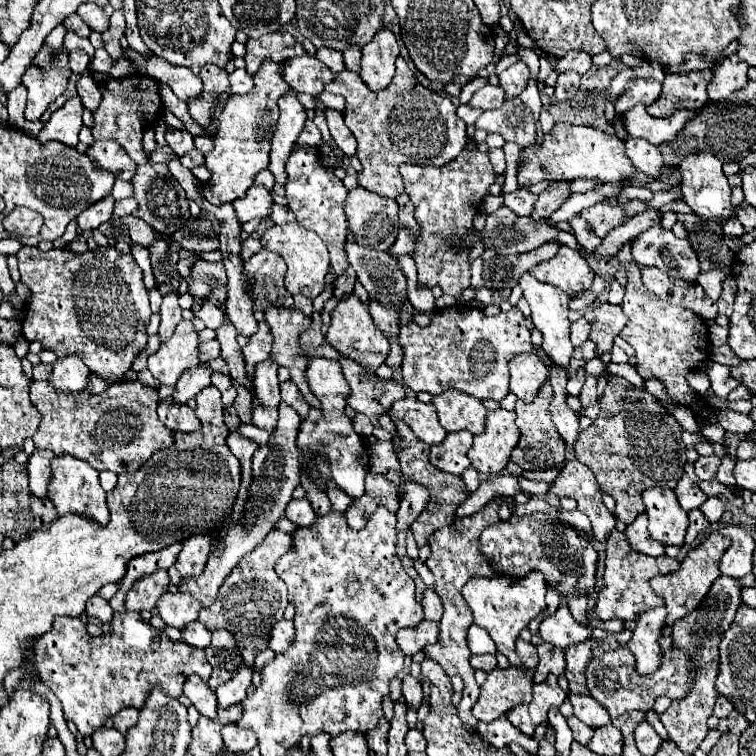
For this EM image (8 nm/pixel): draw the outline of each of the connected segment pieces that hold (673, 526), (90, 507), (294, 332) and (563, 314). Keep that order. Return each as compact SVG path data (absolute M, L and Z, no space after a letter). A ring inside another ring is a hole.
M650 487L644 489L642 499L650 519L650 535L664 545L682 545L688 529L688 517L674 491L668 487Z
M54 457L52 461L52 479L48 483L48 499L54 503L58 515L68 515L68 513L76 513L82 515L90 521L94 521L96 525L104 527L108 525L108 507L106 507L106 493L100 487L98 481L98 471L94 467L90 467L88 463L76 459L76 457Z
M268 305L264 309L264 321L268 323L268 327L274 335L270 357L278 365L288 367L290 379L298 385L304 399L312 407L320 407L318 399L312 395L312 391L308 389L308 383L304 381L304 371L306 371L308 361L306 361L306 357L302 357L302 353L298 349L298 335L310 325L310 317L300 313L300 321L298 321L298 319L292 319L292 313L294 313L294 309L286 309L286 307Z
M532 275L520 277L520 287L522 287L522 291L524 291L524 297L526 297L528 303L530 303L530 309L532 309L532 315L530 315L530 317L532 317L532 323L534 323L536 329L540 329L542 335L544 335L542 349L546 351L546 355L548 355L556 365L568 369L568 361L570 361L570 357L572 357L572 353L574 353L574 345L570 343L570 321L568 321L568 301L570 301L570 297L568 297L564 291L560 291L560 289L548 285L548 283L536 281Z

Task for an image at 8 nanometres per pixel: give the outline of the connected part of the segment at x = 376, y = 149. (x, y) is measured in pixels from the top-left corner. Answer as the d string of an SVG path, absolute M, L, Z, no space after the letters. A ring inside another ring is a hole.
M402 57L396 59L396 75L392 83L382 91L368 89L360 75L348 69L340 71L324 91L344 95L344 123L358 141L356 157L362 161L358 183L382 197L396 199L404 191L402 175L398 171L402 163L416 161L446 165L454 161L466 145L466 123L458 119L452 99L420 85Z

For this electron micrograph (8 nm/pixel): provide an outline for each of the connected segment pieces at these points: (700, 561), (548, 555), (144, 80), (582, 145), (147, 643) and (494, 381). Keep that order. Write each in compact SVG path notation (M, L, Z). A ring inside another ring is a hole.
M718 531L710 533L708 539L698 545L696 549L692 549L684 561L680 563L680 569L676 573L668 573L668 575L656 575L652 577L652 587L654 587L654 593L658 593L662 599L664 599L664 607L668 611L668 617L666 617L666 623L662 627L662 635L670 635L670 627L676 619L680 617L686 617L690 611L694 611L698 607L698 603L702 601L702 597L708 593L710 585L720 577L720 571L718 571L718 561L720 557L724 555L726 547L730 545L730 539L720 535Z
M514 513L508 521L490 525L480 537L480 549L486 559L496 565L498 575L524 577L526 573L538 569L560 593L588 593L594 587L598 559L594 547L586 541L584 533L562 521L552 523L544 513L532 513L524 517L518 517Z
M136 73L136 75L122 77L122 79L106 79L106 81L98 83L98 87L102 91L102 101L100 101L98 109L92 111L94 141L104 141L104 139L116 141L126 149L126 153L130 155L132 161L136 161L136 163L148 161L146 153L142 151L142 135L148 125L152 127L162 117L160 83L148 75Z
M570 123L554 125L550 135L544 135L542 147L528 147L522 149L520 159L522 165L518 169L518 185L528 187L538 181L566 181L566 179L596 179L600 183L628 183L634 187L646 187L652 181L660 181L676 171L674 165L662 165L660 173L646 175L634 167L634 163L626 157L626 143L612 133L594 129L594 127L580 127Z
M114 607L114 617L118 623L124 623L124 625L114 625L112 621L108 635L88 637L88 631L80 617L56 617L52 629L46 635L42 635L44 637L44 665L36 665L36 667L44 669L42 681L60 699L64 717L76 723L76 729L82 735L90 735L96 727L102 727L106 717L112 717L116 711L124 707L140 709L140 705L144 703L144 697L154 685L160 685L166 693L170 693L172 697L178 697L182 693L182 685L188 675L196 673L204 681L208 681L212 673L212 667L206 661L204 649L194 649L192 645L184 641L172 641L164 631L154 629L150 623L142 621L138 613L128 613L124 607L122 609ZM168 657L170 657L170 669L162 669L168 663Z
M454 305L432 313L431 323L420 327L408 323L400 329L398 341L404 351L402 357L402 383L420 393L428 391L440 395L448 389L458 389L476 399L500 401L510 393L508 389L508 361L518 353L532 351L530 329L518 307L502 311L496 317L466 307Z

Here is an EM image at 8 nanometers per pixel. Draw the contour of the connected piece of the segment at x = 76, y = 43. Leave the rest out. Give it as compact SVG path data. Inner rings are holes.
M66 35L66 37L64 37L64 49L66 49L68 53L72 53L72 51L76 51L76 49L82 49L82 51L86 51L90 57L94 57L94 47L90 45L90 41L88 41L88 39L82 39L82 37L78 37L78 35Z

